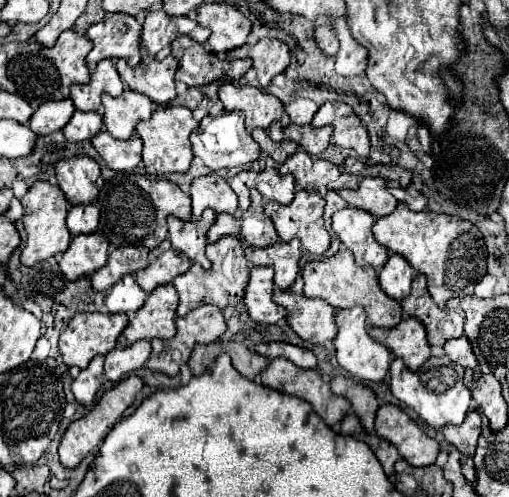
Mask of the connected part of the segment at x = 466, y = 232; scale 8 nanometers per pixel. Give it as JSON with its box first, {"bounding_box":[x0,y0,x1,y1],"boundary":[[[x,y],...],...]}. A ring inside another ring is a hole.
{"bounding_box":[374,203,486,305],"boundary":[[[398,203],[398,207],[386,215],[380,217],[374,227],[374,237],[380,241],[380,245],[384,245],[390,253],[402,255],[418,273],[426,275],[428,279],[428,291],[434,299],[436,305],[444,305],[448,299],[452,297],[466,297],[474,293],[474,285],[486,275],[486,243],[482,239],[482,233],[476,225],[472,225],[470,221],[464,221],[460,217],[452,217],[452,215],[440,215],[440,213],[432,213],[432,211],[410,211],[406,203]]]}

